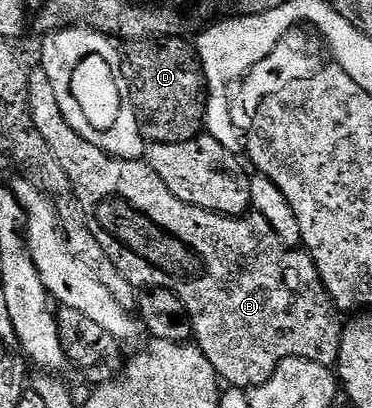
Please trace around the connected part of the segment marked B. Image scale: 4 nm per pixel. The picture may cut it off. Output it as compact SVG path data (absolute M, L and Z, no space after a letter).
M41 66L32 67L29 71L29 110L33 124L37 126L37 130L41 130L41 138L45 138L45 142L49 142L49 150L57 158L57 162L61 162L61 170L65 170L65 174L69 174L69 182L73 186L75 197L78 198L79 205L87 219L91 240L97 245L100 253L106 257L111 267L119 271L130 284L135 285L136 289L173 290L173 294L177 294L177 298L181 298L181 302L185 302L185 310L189 310L191 315L194 343L198 344L209 358L209 362L213 362L213 370L224 385L244 390L261 386L261 382L269 382L269 378L273 378L273 370L277 370L277 366L289 358L309 358L309 362L328 366L334 365L338 361L345 324L341 319L339 309L331 301L330 294L327 293L321 282L321 274L317 270L313 258L307 251L302 247L288 248L285 242L281 242L281 238L277 238L273 226L269 226L269 222L265 222L265 218L261 218L257 214L222 216L216 212L201 210L197 206L181 202L181 198L177 198L177 194L173 194L173 190L169 190L169 186L165 186L165 182L161 182L161 178L157 178L157 174L143 160L122 160L93 146L93 142L85 142L85 138L81 138L81 134L77 134L77 130L73 130L73 126L69 126L69 122L65 122L65 118L57 106L57 94L53 91L53 82L49 82L49 74L45 74L45 70Z

